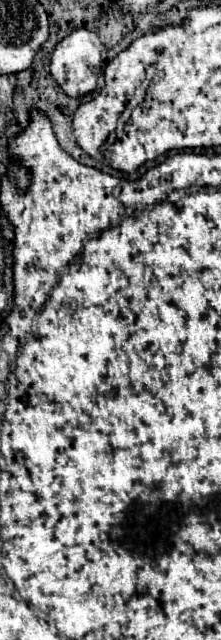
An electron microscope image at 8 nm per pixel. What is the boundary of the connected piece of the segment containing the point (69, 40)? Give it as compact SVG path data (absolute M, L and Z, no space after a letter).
M86 28L74 30L74 32L68 34L62 42L58 42L58 46L54 48L52 64L50 64L52 78L56 80L56 84L58 84L70 98L82 98L82 96L86 96L88 92L94 92L94 90L96 90L96 82L98 82L98 76L100 76L100 70L102 70L100 50L102 50L100 38L98 38L94 32L86 30Z

